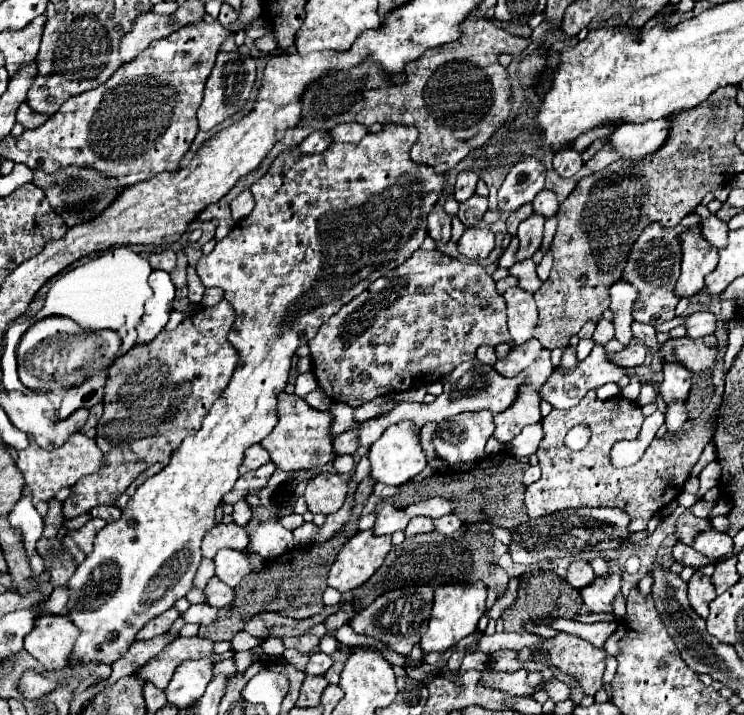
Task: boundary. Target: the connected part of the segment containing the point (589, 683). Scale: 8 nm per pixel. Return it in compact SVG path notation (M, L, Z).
M560 632L556 638L544 640L540 646L520 650L518 652L520 660L524 660L524 662L532 660L530 656L534 650L546 650L556 668L574 676L580 682L584 694L594 696L602 688L606 652L600 648L594 648L590 642L586 642L578 636Z

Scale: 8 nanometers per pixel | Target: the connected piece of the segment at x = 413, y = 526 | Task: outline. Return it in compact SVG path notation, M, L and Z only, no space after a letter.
M416 516L410 520L410 524L406 526L406 536L416 536L422 532L434 532L434 522L428 516Z

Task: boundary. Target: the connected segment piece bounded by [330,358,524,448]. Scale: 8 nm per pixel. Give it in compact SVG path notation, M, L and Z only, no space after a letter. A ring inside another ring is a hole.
M470 360L466 364L460 364L458 368L454 368L454 372L450 374L450 378L444 382L444 392L432 402L432 404L424 404L424 402L400 402L394 410L386 412L386 414L380 414L376 418L370 418L370 420L364 420L364 422L358 422L352 414L352 408L346 406L346 404L336 404L336 408L332 410L332 426L330 426L330 436L332 438L338 438L340 434L348 430L358 430L358 442L360 446L368 448L370 444L374 444L388 426L392 424L400 424L400 422L412 422L418 430L422 430L428 422L442 422L450 416L456 416L460 412L476 412L476 410L490 410L490 412L502 412L506 410L512 402L514 402L514 396L516 396L516 390L518 390L518 382L522 382L522 376L520 378L504 378L500 376L494 368L486 368L486 364L478 364L478 360Z

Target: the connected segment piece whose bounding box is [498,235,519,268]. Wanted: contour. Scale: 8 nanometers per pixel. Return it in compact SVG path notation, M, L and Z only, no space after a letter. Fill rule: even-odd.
M517 235L512 236L511 242L501 258L498 260L499 268L510 268L516 263L516 252L518 250L519 240Z

